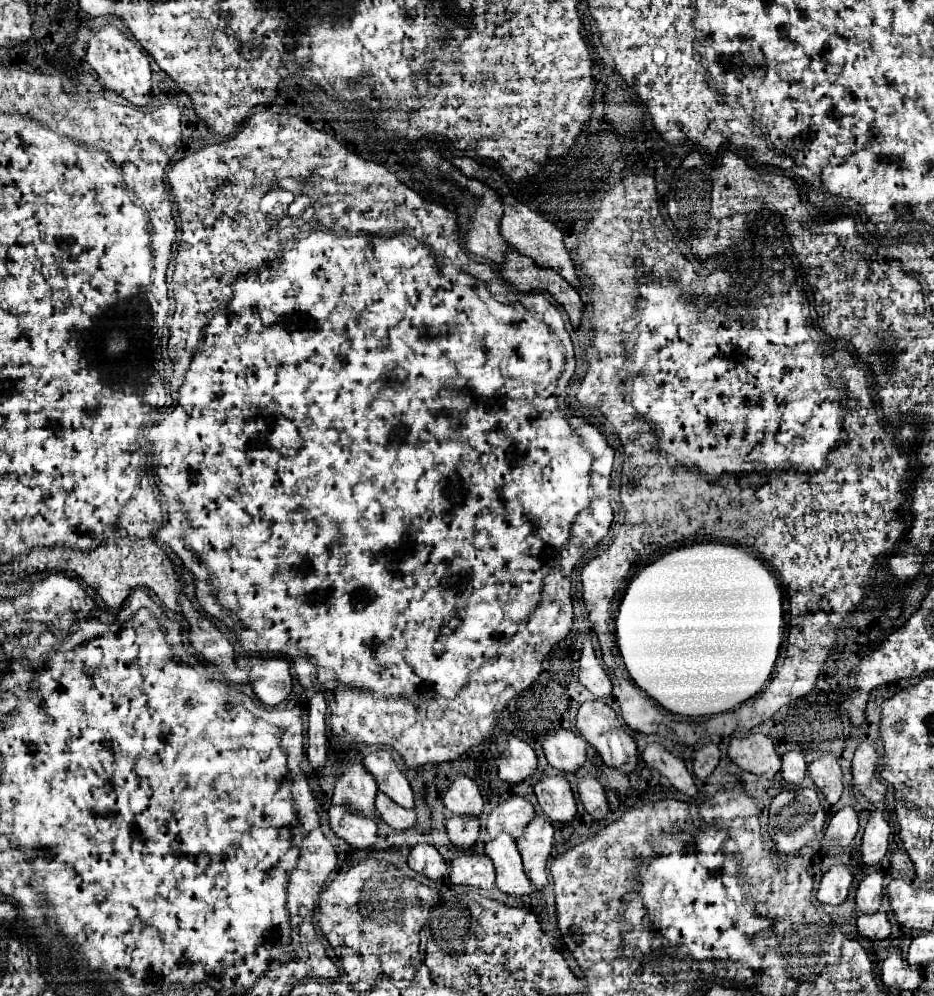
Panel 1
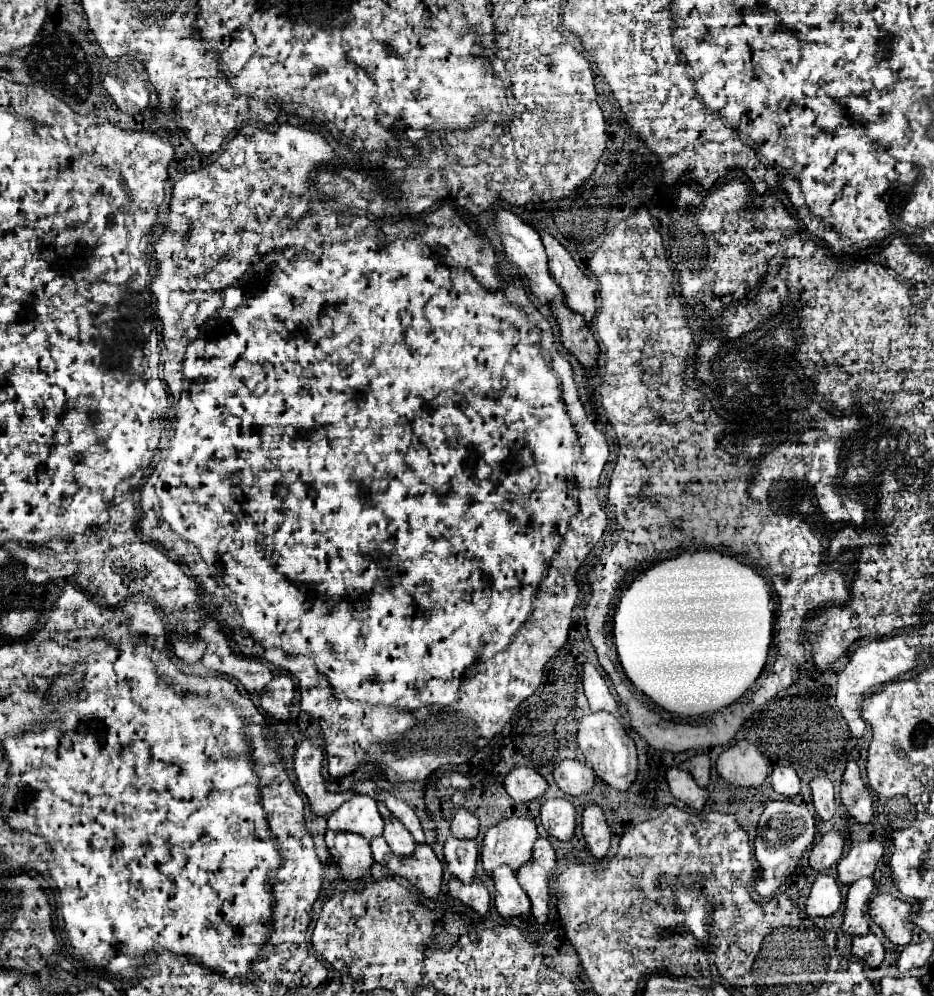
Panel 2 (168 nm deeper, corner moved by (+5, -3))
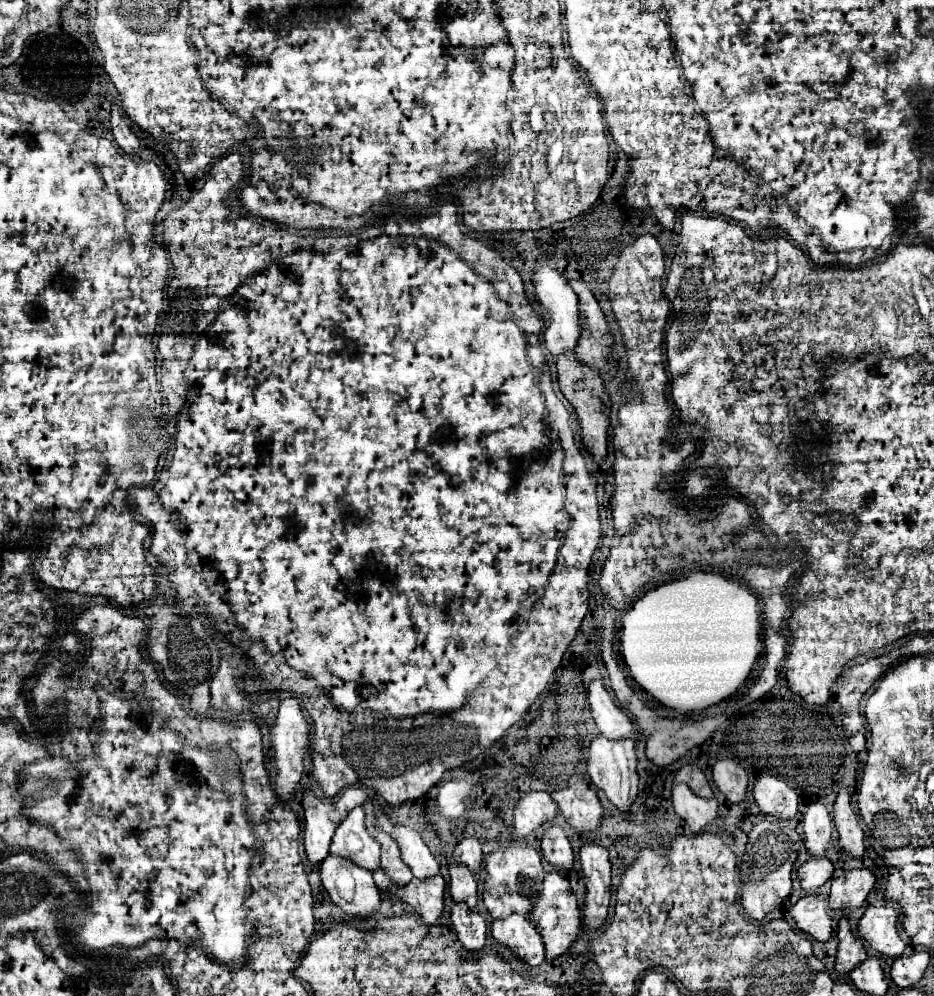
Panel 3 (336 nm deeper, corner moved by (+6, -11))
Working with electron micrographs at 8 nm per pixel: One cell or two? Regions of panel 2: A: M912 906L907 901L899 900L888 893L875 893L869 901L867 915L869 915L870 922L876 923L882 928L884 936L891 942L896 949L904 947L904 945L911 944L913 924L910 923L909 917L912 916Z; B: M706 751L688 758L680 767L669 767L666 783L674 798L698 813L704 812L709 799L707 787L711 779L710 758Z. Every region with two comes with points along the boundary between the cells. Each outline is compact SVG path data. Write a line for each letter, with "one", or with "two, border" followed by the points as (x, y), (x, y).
A: one
B: two, border (680, 767), (686, 770), (701, 787), (706, 789)

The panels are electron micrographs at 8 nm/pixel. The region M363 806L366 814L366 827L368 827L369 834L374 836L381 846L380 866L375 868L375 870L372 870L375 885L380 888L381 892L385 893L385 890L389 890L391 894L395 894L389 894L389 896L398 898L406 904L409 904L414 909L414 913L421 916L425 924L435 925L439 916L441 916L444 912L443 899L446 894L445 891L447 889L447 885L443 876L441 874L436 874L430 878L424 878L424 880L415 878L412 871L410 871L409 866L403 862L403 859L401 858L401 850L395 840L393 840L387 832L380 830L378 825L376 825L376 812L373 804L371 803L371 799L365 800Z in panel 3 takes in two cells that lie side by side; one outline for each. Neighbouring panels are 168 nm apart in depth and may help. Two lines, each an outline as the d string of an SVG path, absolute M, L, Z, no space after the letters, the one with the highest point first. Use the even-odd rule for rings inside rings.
M371 799L365 800L363 806L366 814L366 827L368 827L369 834L374 836L381 846L380 865L384 868L384 872L388 874L389 878L395 884L408 884L414 876L409 866L401 858L399 846L387 832L380 830L378 825L376 825L376 812Z
M381 865L372 870L372 875L375 885L381 892L385 893L385 890L389 890L391 894L395 894L389 894L389 896L409 904L414 909L414 913L421 916L425 924L435 925L444 912L443 899L447 885L441 874L424 878L424 880L414 877L404 885L395 884Z

